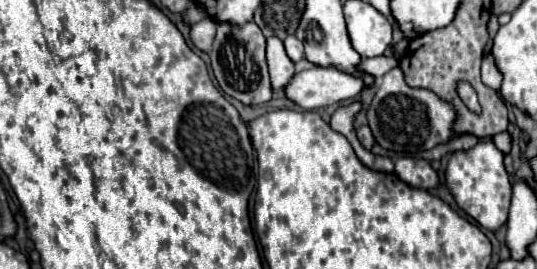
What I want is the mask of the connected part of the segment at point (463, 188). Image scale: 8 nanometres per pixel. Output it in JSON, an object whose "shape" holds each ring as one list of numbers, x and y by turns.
{"shape":[[479,141,467,151,453,151,445,169,445,185,455,197,455,203,473,217,483,229,497,231,507,221,511,201,511,179,503,165,505,155,493,145,493,141]]}

